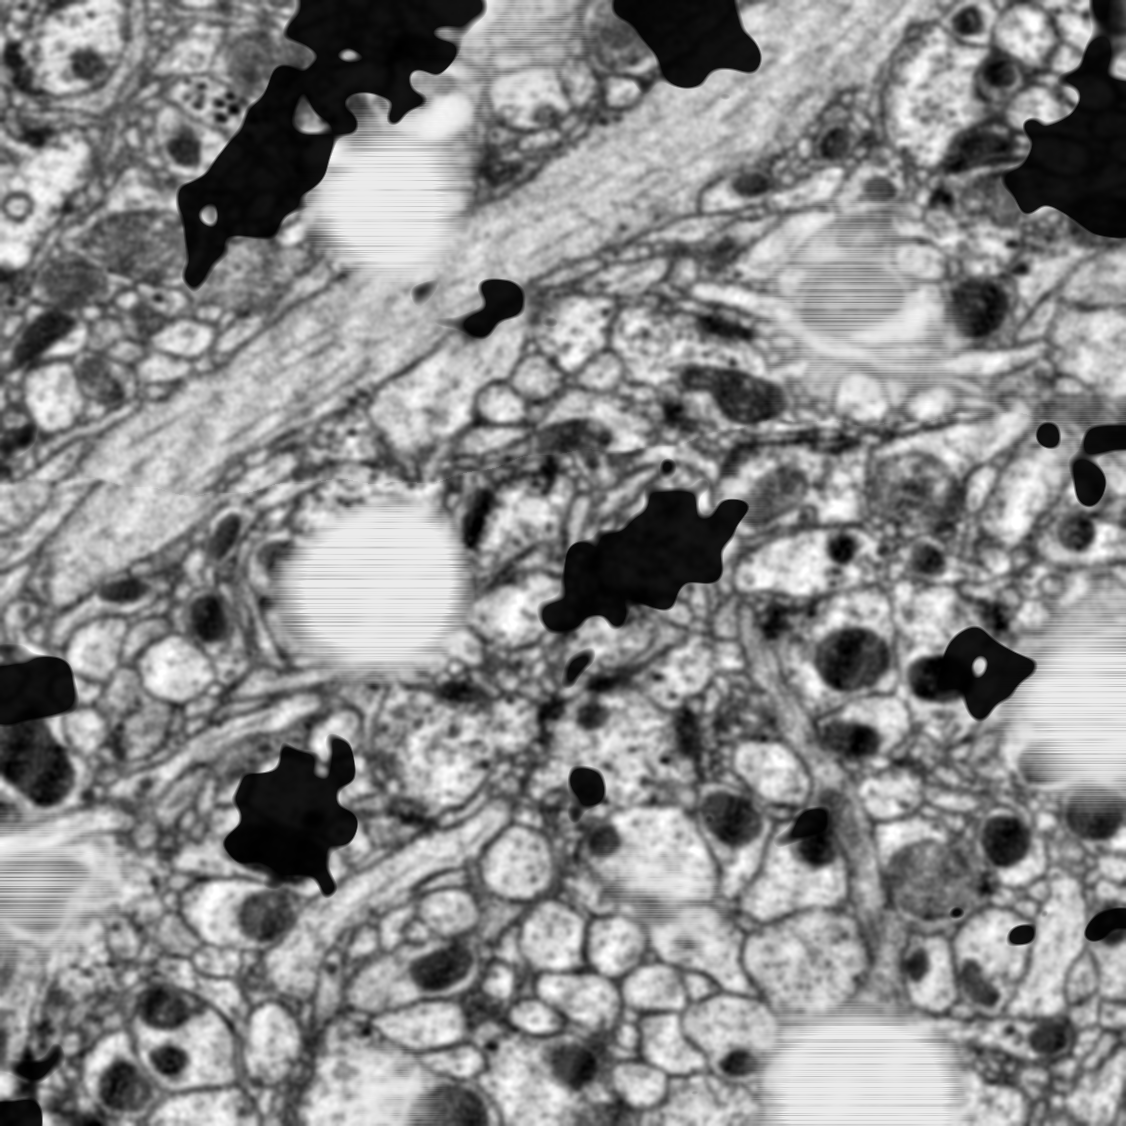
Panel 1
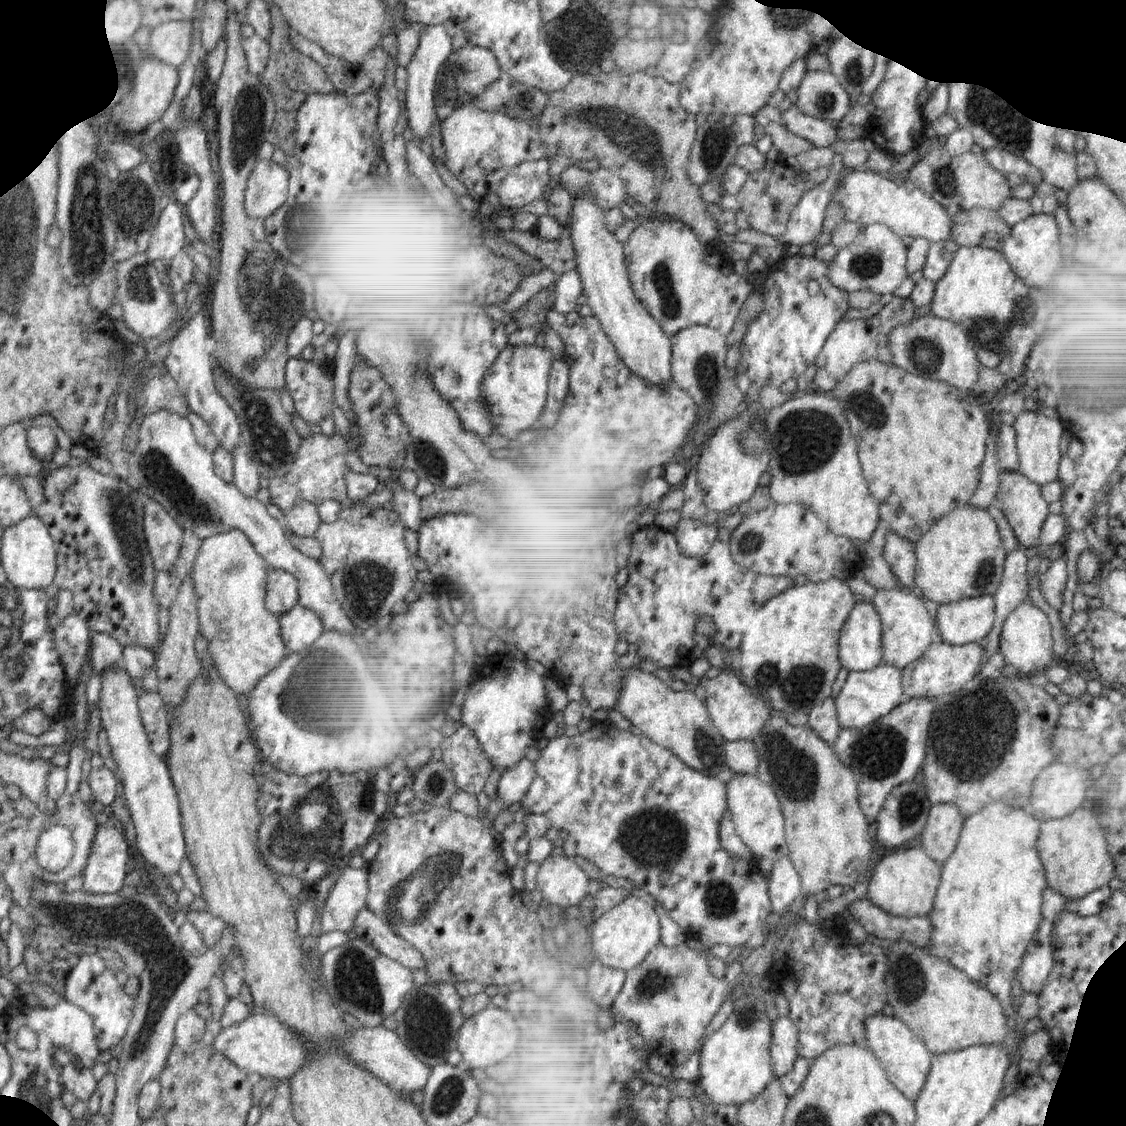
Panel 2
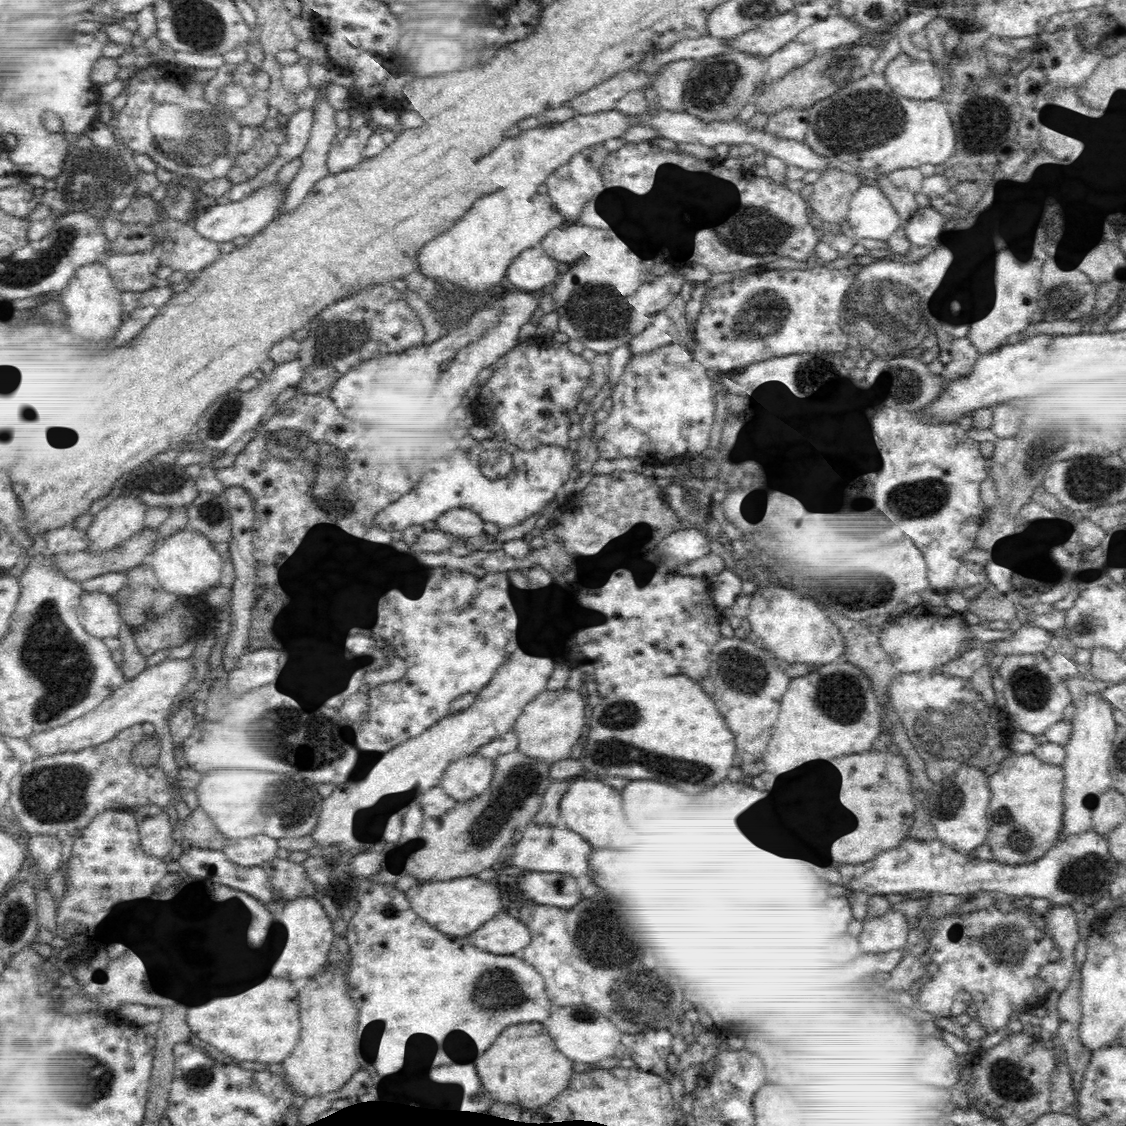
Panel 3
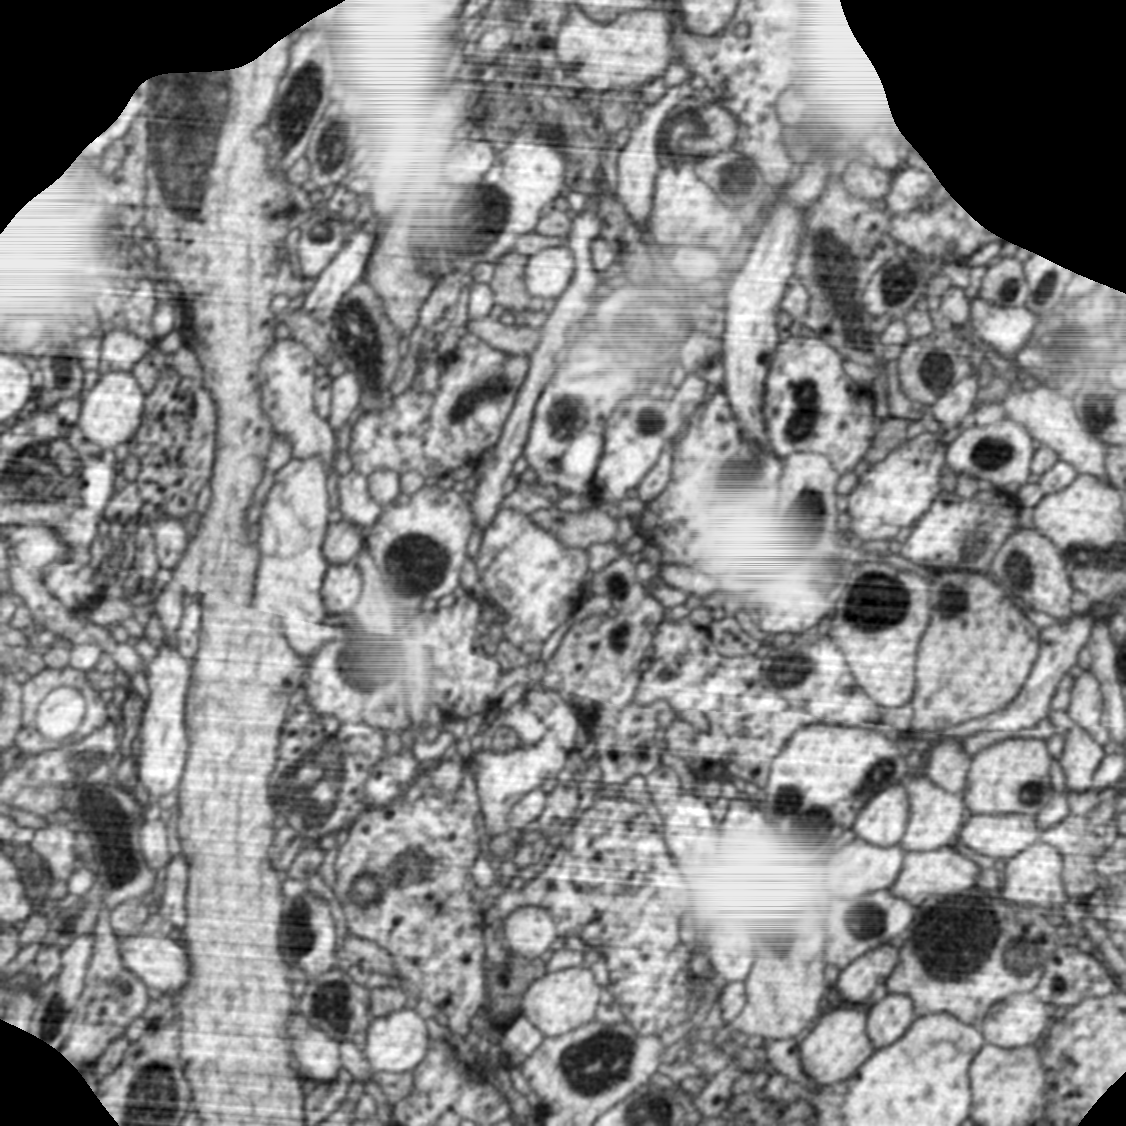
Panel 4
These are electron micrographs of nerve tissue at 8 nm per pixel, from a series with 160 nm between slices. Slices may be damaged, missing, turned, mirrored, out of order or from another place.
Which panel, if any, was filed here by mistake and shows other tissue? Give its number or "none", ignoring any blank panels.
none

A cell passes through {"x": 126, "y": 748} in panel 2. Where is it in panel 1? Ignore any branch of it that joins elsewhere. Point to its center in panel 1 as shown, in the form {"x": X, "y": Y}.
{"x": 184, "y": 337}

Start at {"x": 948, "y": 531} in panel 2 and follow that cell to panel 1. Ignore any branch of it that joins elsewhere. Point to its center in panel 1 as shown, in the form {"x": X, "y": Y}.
{"x": 737, "y": 1033}

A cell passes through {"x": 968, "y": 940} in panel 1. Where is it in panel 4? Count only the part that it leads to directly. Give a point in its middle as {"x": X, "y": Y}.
{"x": 1084, "y": 521}

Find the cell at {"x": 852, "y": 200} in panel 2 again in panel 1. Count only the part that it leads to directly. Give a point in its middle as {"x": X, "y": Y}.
{"x": 1061, "y": 927}

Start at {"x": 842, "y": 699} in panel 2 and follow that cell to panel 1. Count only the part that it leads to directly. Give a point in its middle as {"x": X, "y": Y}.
{"x": 553, "y": 934}

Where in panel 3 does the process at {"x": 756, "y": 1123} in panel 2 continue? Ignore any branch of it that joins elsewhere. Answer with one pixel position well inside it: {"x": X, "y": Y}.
{"x": 199, "y": 829}

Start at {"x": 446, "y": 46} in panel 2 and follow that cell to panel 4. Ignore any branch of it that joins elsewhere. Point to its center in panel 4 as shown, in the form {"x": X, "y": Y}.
{"x": 638, "y": 166}

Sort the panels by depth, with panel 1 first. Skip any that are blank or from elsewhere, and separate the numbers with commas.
1, 3, 4, 2

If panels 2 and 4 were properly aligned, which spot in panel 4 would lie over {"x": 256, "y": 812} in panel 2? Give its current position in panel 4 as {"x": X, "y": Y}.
{"x": 261, "y": 751}

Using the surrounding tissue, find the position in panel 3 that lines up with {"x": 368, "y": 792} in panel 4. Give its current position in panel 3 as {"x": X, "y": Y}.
{"x": 363, "y": 387}

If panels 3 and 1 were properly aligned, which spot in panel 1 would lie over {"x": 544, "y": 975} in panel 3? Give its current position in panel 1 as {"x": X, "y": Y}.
{"x": 508, "y": 1104}

